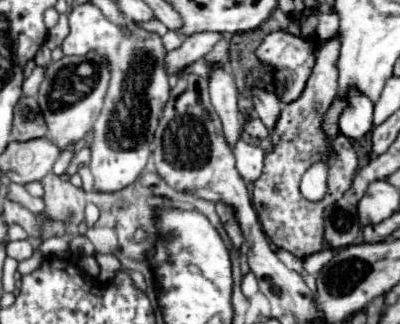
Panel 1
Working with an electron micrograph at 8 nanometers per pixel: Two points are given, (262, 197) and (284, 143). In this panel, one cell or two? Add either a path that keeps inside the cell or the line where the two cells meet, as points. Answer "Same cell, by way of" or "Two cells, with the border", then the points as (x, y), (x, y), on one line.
Same cell, by way of (274, 170)

